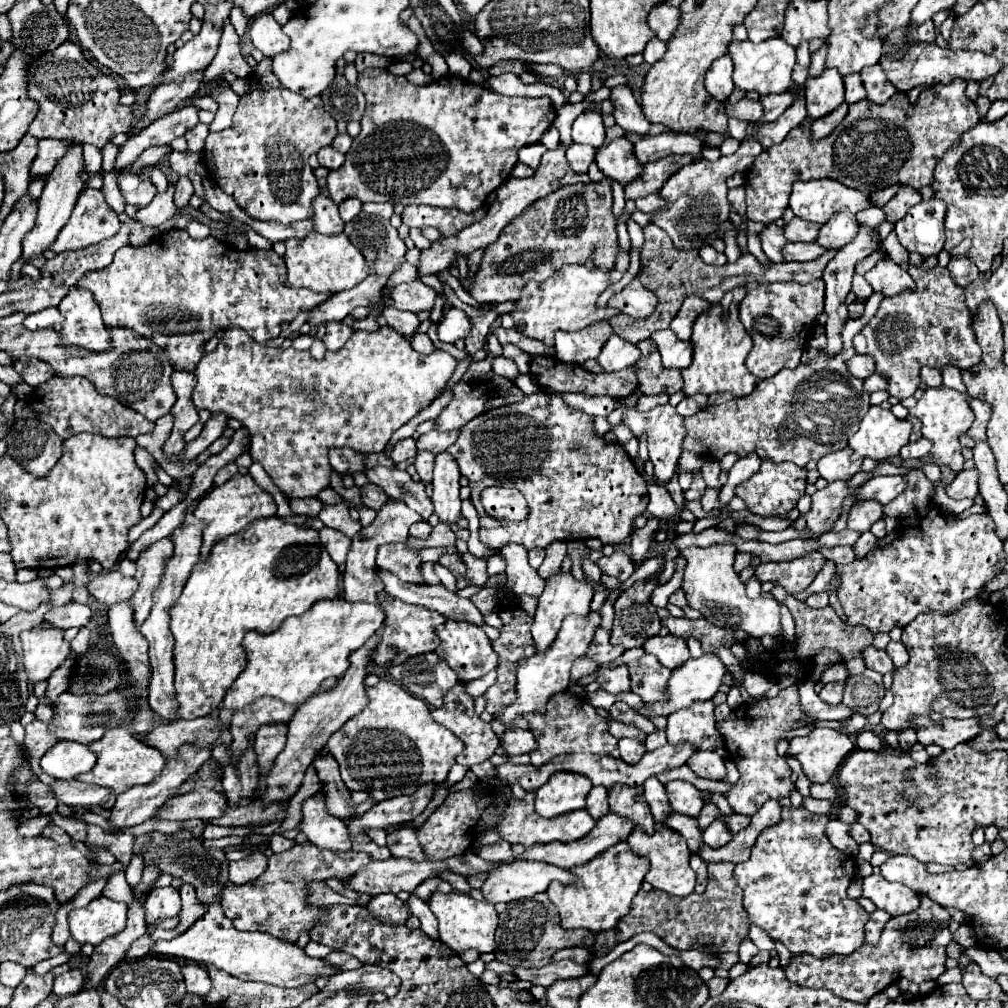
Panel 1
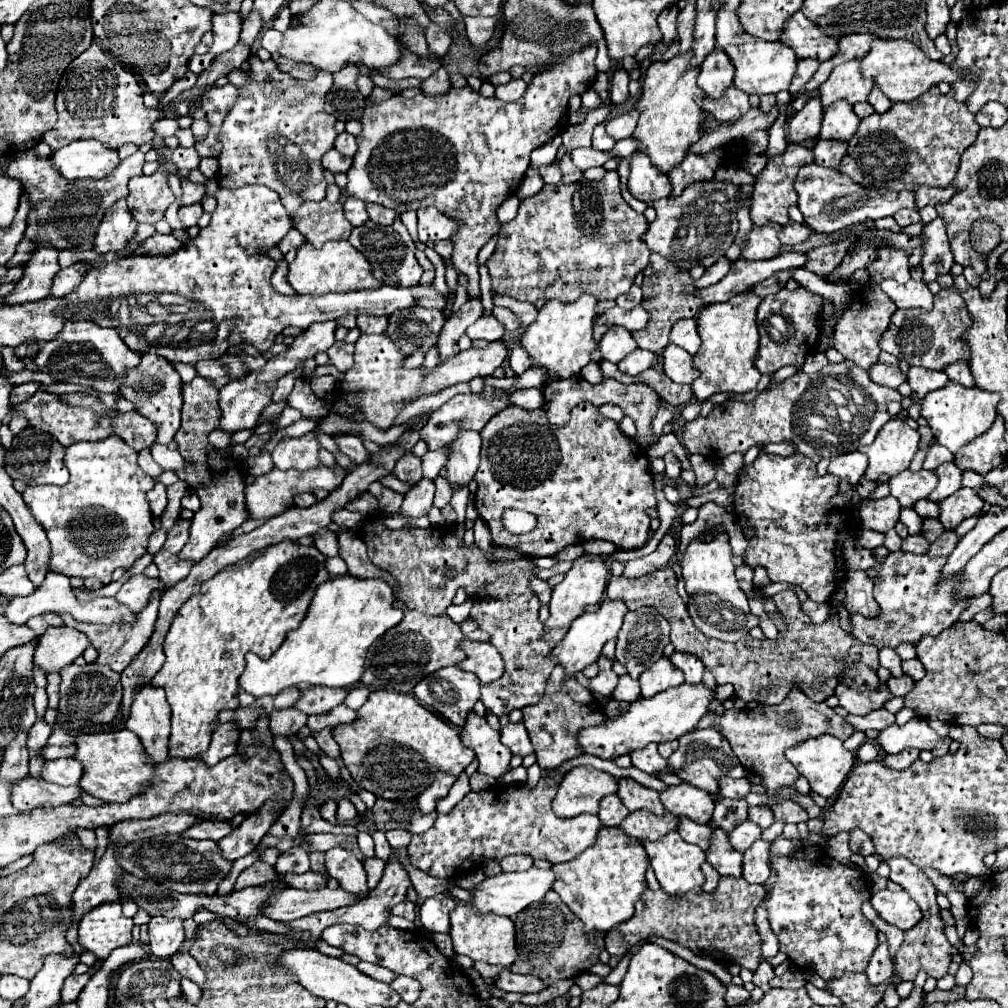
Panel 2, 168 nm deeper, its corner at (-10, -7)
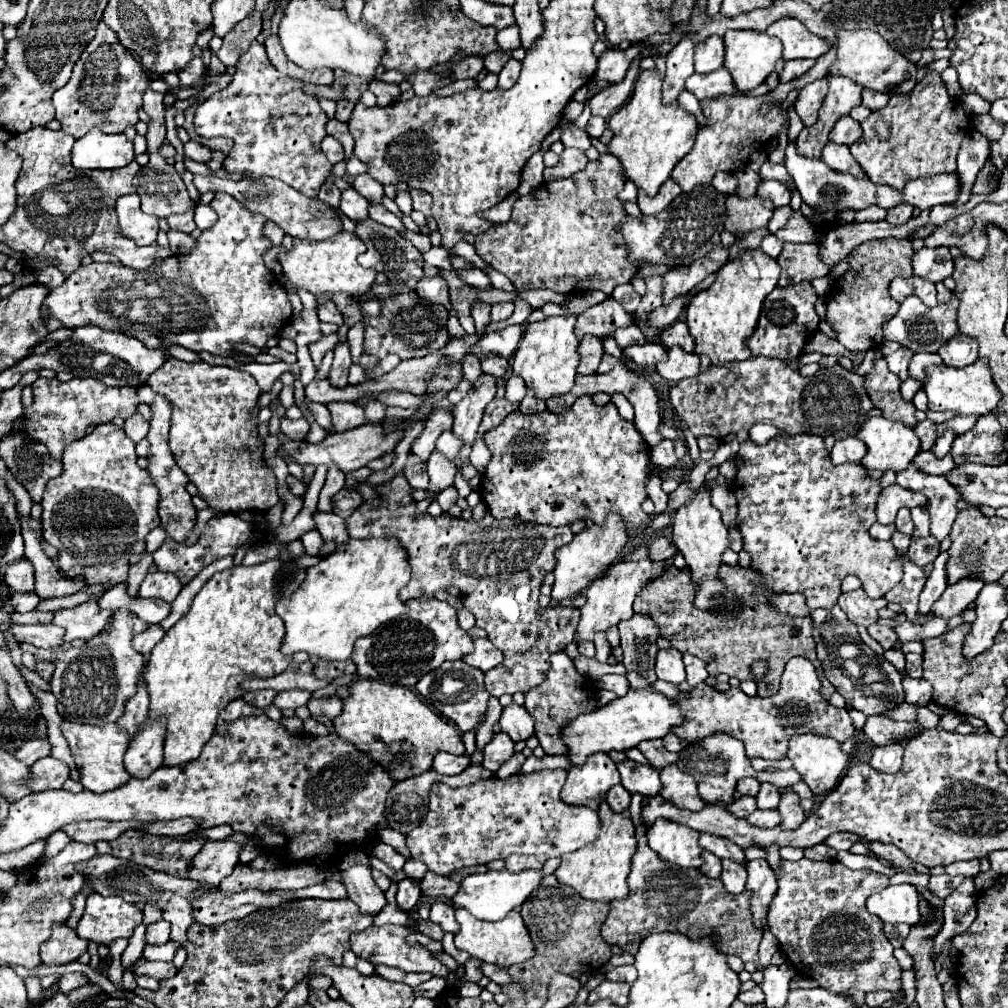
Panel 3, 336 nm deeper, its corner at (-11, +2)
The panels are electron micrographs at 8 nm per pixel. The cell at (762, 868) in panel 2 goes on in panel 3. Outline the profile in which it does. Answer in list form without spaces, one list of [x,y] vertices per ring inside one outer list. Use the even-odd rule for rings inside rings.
[[[763,859],[749,861],[747,865],[749,879],[747,879],[747,889],[753,893],[751,895],[751,913],[753,913],[753,925],[757,929],[765,929],[767,925],[767,911],[771,905],[771,899],[777,893],[777,877],[771,871],[769,863]]]

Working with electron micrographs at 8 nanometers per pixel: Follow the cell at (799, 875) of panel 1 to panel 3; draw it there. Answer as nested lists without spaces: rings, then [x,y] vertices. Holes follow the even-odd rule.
[[[781,861],[781,869],[777,875],[779,891],[773,897],[769,907],[769,931],[781,943],[781,951],[787,961],[805,977],[811,977],[819,983],[819,987],[829,989],[833,993],[849,991],[855,997],[857,1007],[861,1005],[861,993],[869,991],[889,991],[893,993],[893,1003],[903,1003],[905,997],[901,993],[901,973],[897,959],[893,957],[893,945],[883,933],[883,921],[869,915],[865,911],[865,899],[871,893],[883,891],[889,885],[887,875],[879,875],[869,869],[851,871],[839,861]]]

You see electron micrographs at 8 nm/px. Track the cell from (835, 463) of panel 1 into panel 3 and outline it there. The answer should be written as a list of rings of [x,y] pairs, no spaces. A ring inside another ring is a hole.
[[[847,437],[841,441],[835,441],[833,449],[831,449],[831,459],[835,465],[841,463],[849,463],[849,461],[861,461],[861,457],[865,457],[867,447],[861,439],[857,437]]]

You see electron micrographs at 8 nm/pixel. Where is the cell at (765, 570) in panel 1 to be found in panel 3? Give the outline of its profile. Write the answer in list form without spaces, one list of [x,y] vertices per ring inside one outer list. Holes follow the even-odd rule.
[[[803,433],[803,435],[777,435],[765,445],[755,445],[751,439],[747,439],[747,441],[741,443],[741,449],[739,449],[737,457],[735,457],[735,465],[737,465],[737,475],[733,479],[731,489],[733,489],[733,493],[737,497],[737,509],[739,509],[739,513],[737,513],[737,529],[743,535],[743,549],[753,557],[751,569],[761,573],[763,585],[765,585],[767,591],[771,591],[771,593],[803,593],[805,599],[807,599],[809,609],[831,609],[837,603],[839,595],[841,595],[841,583],[843,583],[843,579],[847,575],[855,575],[863,583],[861,587],[871,599],[883,597],[889,589],[893,589],[901,581],[903,563],[901,563],[901,557],[897,555],[893,543],[891,541],[875,541],[869,535],[869,527],[877,521],[875,519],[875,507],[877,507],[877,499],[879,499],[879,493],[881,493],[881,485],[879,485],[877,479],[869,477],[869,471],[861,463],[833,465],[831,457],[829,457],[829,451],[825,447],[825,441],[821,437],[817,437],[817,435]]]

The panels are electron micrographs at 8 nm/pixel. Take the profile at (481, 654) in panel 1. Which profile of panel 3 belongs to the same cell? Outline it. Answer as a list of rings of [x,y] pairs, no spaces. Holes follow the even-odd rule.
[[[475,639],[475,651],[467,655],[463,661],[485,673],[503,661],[503,653],[489,639]]]

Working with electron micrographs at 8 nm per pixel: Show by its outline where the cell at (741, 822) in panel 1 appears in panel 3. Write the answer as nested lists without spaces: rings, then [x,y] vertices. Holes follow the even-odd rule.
[[[761,783],[761,789],[757,793],[757,807],[759,809],[777,809],[781,801],[779,787],[773,783]]]

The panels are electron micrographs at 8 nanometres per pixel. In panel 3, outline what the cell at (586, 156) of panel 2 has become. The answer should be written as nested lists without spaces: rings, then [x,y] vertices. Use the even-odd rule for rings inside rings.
[[[561,119],[561,123],[559,123],[559,127],[561,127],[561,143],[563,143],[565,147],[575,147],[575,149],[579,149],[579,151],[587,151],[587,149],[591,147],[589,135],[587,135],[583,129],[577,129],[575,125],[567,125],[567,127],[563,129],[563,123],[571,123],[571,121]]]

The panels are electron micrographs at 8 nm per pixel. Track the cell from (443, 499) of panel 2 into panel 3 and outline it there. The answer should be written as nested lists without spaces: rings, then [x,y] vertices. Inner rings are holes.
[[[447,487],[447,489],[443,489],[439,495],[437,495],[437,503],[441,505],[441,509],[443,509],[443,513],[447,513],[449,509],[451,509],[451,505],[455,505],[455,501],[457,501],[457,489],[455,487]]]

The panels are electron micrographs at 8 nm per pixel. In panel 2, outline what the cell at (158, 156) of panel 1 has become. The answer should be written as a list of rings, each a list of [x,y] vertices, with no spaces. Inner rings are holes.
[[[178,146],[174,152],[172,152],[172,164],[182,170],[194,170],[198,168],[198,162],[200,162],[200,156],[194,148],[184,148],[184,146]]]

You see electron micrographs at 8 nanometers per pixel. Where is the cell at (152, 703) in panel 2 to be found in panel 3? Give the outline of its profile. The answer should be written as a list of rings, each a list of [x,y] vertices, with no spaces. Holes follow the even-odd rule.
[[[147,719],[145,729],[137,733],[133,743],[125,753],[125,769],[131,777],[145,779],[155,769],[163,765],[163,741],[165,741],[165,721]]]

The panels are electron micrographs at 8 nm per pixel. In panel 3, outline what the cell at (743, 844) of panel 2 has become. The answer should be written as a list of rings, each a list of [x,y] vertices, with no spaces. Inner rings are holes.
[[[757,809],[755,813],[751,813],[749,817],[749,823],[751,825],[757,825],[757,827],[777,827],[781,823],[781,813],[779,811],[761,811]]]

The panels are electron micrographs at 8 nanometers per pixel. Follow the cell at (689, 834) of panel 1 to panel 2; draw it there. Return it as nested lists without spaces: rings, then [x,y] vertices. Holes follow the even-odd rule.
[[[714,828],[710,836],[710,846],[706,850],[706,860],[722,874],[722,876],[740,876],[742,854],[732,850],[728,844],[728,836],[724,830]]]

